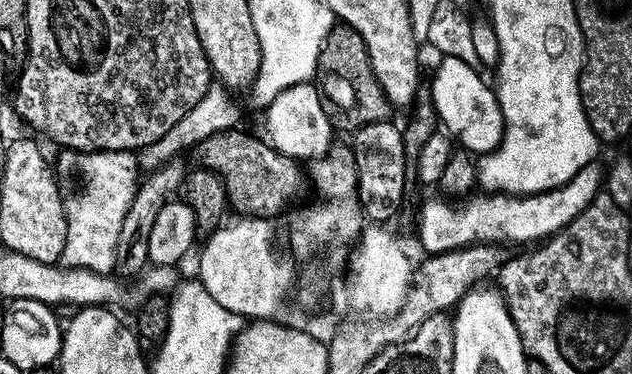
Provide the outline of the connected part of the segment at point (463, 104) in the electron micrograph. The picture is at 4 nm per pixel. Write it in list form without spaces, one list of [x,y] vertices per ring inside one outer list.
[[[441,56],[439,60],[440,66],[437,67],[436,74],[430,81],[432,101],[439,124],[453,138],[456,136],[460,140],[461,150],[473,155],[483,155],[494,151],[499,147],[504,134],[504,120],[493,86],[489,82],[487,85],[479,77],[481,74],[478,70],[462,63],[462,59]]]

